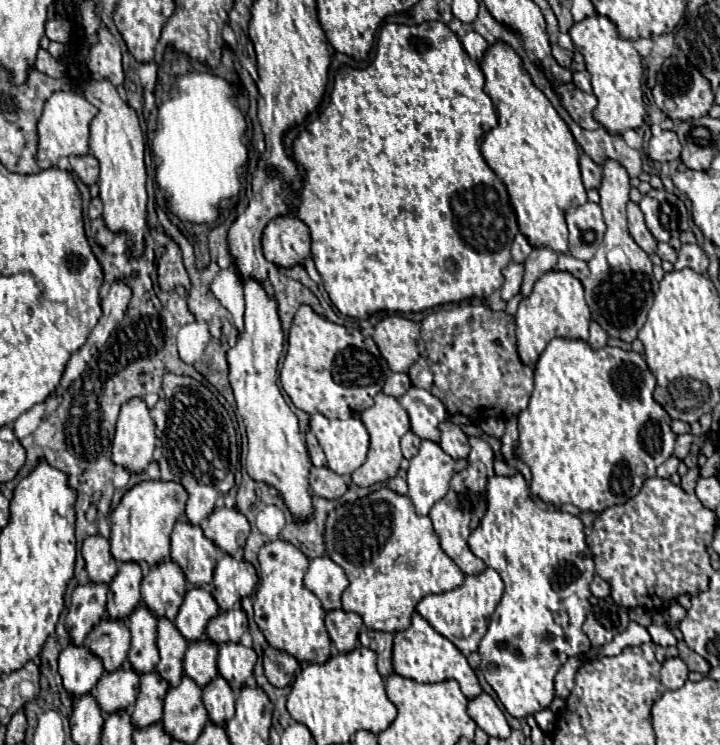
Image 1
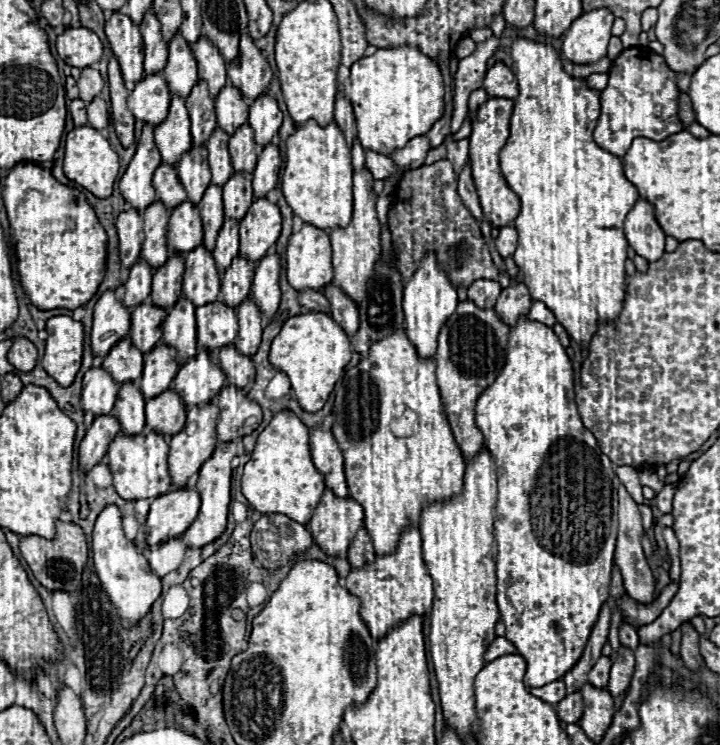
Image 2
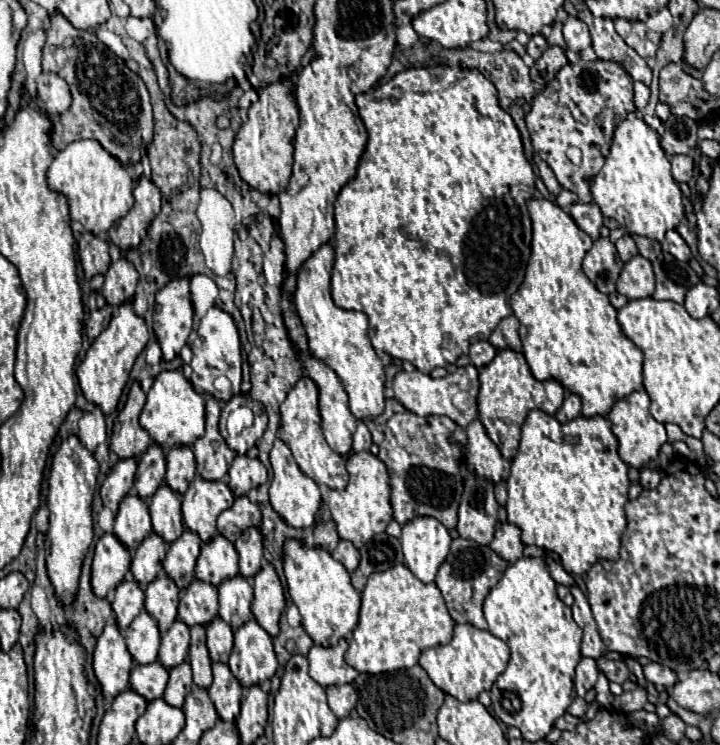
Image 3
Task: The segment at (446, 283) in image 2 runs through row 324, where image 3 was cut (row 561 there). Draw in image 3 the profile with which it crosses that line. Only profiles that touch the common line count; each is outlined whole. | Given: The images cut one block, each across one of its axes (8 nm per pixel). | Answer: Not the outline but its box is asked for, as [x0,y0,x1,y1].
[402,516,450,582]

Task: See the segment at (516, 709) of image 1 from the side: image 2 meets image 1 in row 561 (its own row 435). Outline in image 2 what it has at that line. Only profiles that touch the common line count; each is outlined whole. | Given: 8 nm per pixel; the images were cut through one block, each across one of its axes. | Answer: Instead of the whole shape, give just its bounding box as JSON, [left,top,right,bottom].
[476,316,618,688]

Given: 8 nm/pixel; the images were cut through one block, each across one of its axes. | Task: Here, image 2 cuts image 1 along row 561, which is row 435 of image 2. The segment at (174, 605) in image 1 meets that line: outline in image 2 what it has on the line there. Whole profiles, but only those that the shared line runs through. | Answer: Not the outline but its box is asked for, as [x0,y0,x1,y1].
[146,388,186,436]

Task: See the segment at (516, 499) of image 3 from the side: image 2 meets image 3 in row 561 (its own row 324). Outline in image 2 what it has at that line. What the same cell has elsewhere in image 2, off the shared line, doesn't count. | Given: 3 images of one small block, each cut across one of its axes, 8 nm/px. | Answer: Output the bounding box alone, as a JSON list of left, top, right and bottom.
[500,38,638,350]

